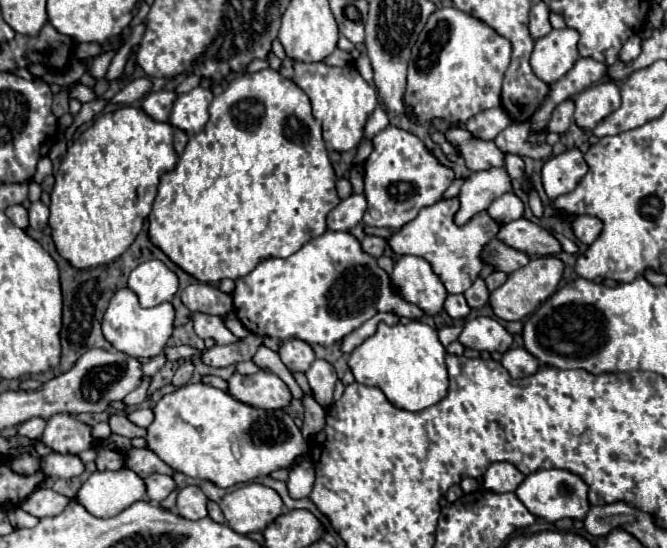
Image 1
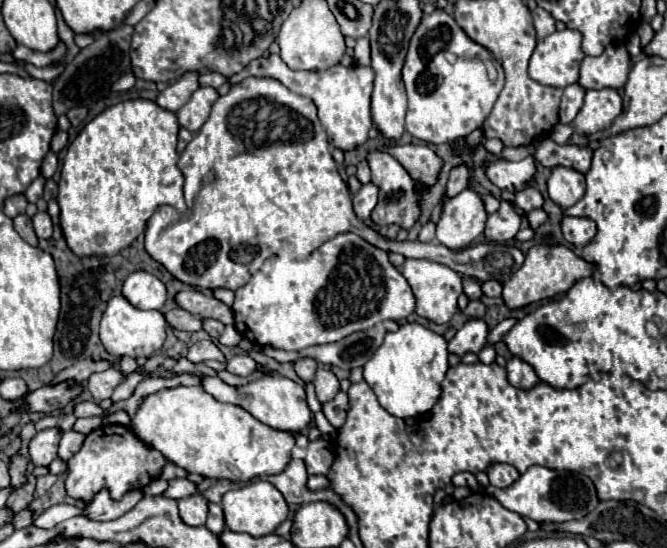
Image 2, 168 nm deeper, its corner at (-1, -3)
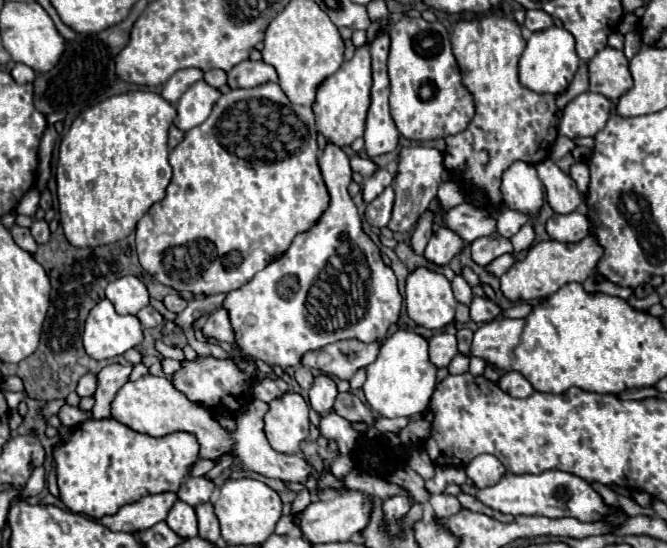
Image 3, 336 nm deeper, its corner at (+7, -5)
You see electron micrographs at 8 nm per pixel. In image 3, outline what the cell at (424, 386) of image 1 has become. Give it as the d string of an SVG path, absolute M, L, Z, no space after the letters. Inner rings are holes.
M396 331L382 347L374 363L366 367L364 395L372 411L382 417L408 417L428 407L436 385L436 367L428 359L428 341L412 331Z

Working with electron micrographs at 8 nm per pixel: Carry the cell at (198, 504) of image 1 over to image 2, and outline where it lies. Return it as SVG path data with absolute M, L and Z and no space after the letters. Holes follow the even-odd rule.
M196 493L196 495L188 495L184 499L178 501L178 509L180 509L180 519L186 525L198 527L206 523L206 515L208 515L208 501Z

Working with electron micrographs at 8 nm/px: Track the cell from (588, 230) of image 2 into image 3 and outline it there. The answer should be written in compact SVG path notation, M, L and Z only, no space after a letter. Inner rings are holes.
M574 211L568 215L550 217L546 223L546 231L556 241L576 243L576 241L582 241L590 233L590 223L582 213Z

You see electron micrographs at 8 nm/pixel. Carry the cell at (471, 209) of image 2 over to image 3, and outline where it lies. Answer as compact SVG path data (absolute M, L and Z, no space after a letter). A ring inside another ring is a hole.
M440 227L432 239L428 241L426 245L426 251L424 251L424 257L434 263L434 265L448 265L450 259L460 253L462 249L462 239L448 227Z

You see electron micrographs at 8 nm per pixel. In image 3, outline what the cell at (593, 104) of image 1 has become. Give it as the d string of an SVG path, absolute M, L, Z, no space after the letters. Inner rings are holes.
M586 91L574 97L566 107L558 123L558 133L570 139L574 137L594 137L608 121L612 103L600 95Z

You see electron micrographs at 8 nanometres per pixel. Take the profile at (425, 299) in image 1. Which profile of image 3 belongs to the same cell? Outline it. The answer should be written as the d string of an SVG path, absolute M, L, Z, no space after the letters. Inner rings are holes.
M416 269L406 279L406 313L426 329L442 329L454 321L456 299L450 281L430 269Z

